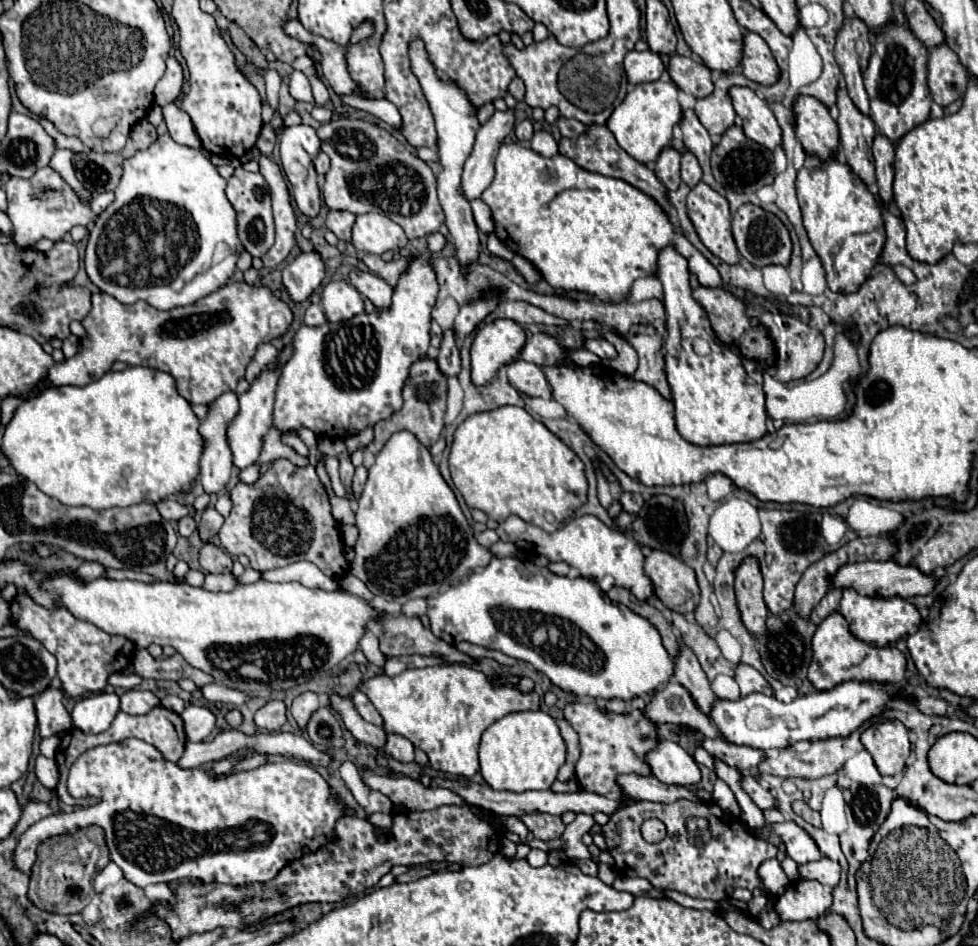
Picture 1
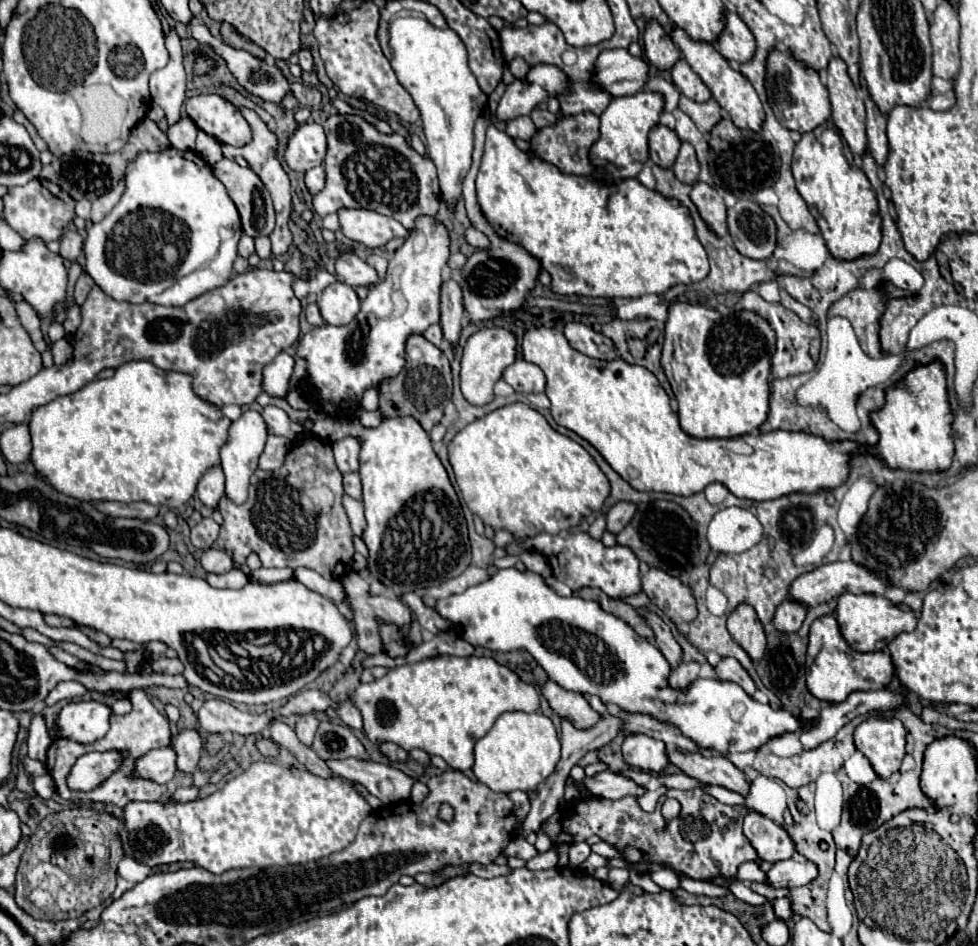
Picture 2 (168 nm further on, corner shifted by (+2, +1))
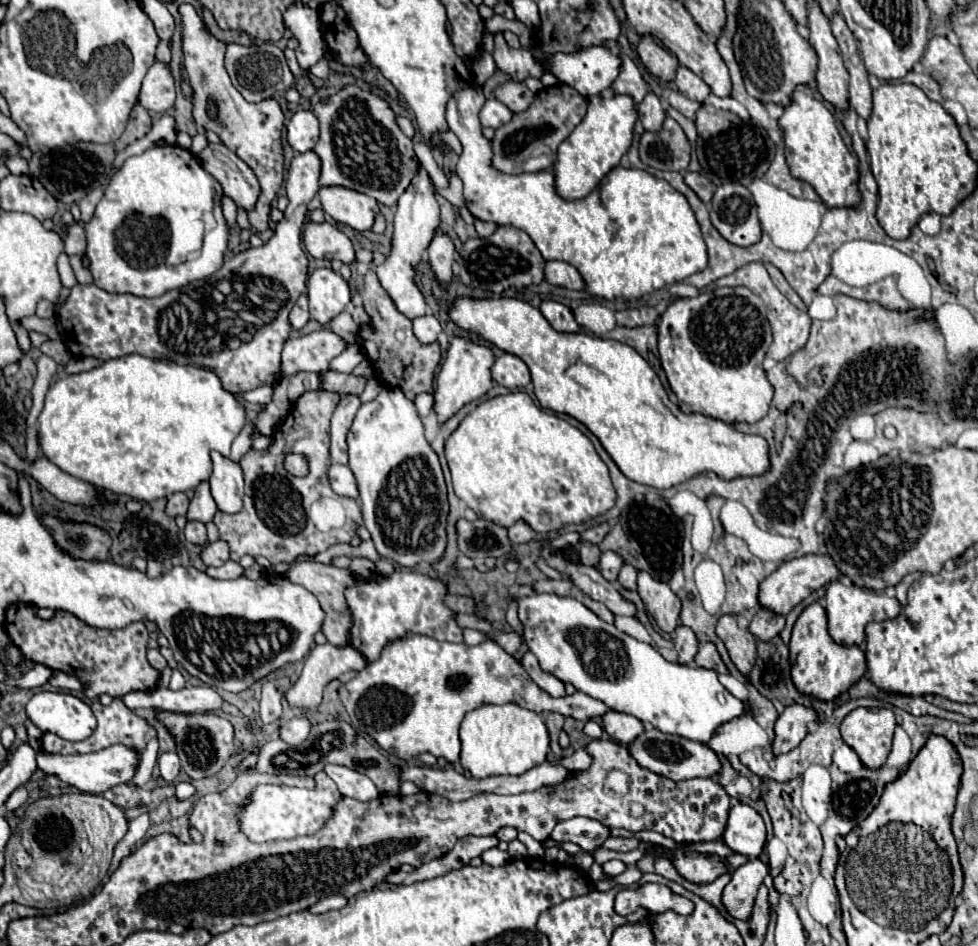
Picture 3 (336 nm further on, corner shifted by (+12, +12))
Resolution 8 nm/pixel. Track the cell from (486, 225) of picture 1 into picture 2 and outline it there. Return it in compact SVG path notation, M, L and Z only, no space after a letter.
M481 115L475 123L475 151L473 151L473 165L471 165L471 171L467 173L467 179L463 183L463 197L465 197L465 209L467 209L467 217L471 221L471 225L485 233L491 241L491 249L487 251L477 251L473 253L465 267L457 273L455 281L461 285L463 289L463 303L465 303L465 311L469 313L469 321L471 323L481 323L481 321L487 321L491 317L497 317L497 315L503 315L503 313L509 313L513 309L517 309L525 295L535 287L535 281L537 281L537 273L539 273L539 261L535 259L533 261L533 255L523 251L523 247L515 245L515 243L509 243L505 239L501 239L493 227L487 223L487 217L483 215L481 207L479 207L479 201L477 201L477 195L475 195L475 175L479 171L479 163L481 163L481 157L483 157L483 145L485 145L485 131L491 123L491 117L489 115Z

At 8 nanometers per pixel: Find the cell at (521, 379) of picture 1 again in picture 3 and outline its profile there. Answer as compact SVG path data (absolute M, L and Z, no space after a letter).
M513 354L499 356L491 368L491 376L497 384L501 384L505 388L523 388L531 382L529 368L525 366L525 362L521 358L517 358Z

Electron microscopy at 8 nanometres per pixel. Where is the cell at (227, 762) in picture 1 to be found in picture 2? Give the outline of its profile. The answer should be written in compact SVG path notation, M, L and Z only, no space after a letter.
M181 729L173 739L173 749L177 751L177 767L181 771L193 773L197 769L203 741L197 729Z

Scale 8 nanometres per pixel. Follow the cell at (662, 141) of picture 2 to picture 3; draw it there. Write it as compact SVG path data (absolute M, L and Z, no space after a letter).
M649 92L643 98L643 102L639 104L639 120L645 130L661 128L661 124L665 120L665 108L663 108L659 96L655 96L653 92Z

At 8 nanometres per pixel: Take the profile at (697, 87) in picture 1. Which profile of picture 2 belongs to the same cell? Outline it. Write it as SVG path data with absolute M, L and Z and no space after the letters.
M683 57L673 65L671 77L673 77L673 83L677 85L677 89L683 95L687 95L689 99L695 99L701 103L711 97L711 91L707 89L707 85L701 81L701 77L689 67L689 63Z

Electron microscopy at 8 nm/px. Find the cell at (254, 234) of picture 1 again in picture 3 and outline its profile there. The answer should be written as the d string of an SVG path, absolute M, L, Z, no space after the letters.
M207 144L205 150L199 152L199 160L237 206L245 210L253 208L261 192L259 182L253 172L249 172L249 166L233 156L233 150L225 148L223 144Z

